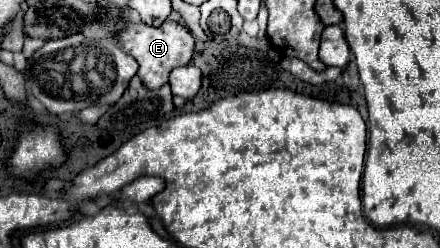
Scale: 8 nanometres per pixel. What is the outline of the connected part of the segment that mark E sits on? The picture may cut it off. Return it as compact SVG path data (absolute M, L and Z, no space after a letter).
M166 20L160 28L152 28L148 24L128 24L128 28L118 34L118 44L140 64L138 76L148 84L148 88L160 88L160 84L166 84L168 72L176 66L188 64L194 52L194 36L172 20Z

